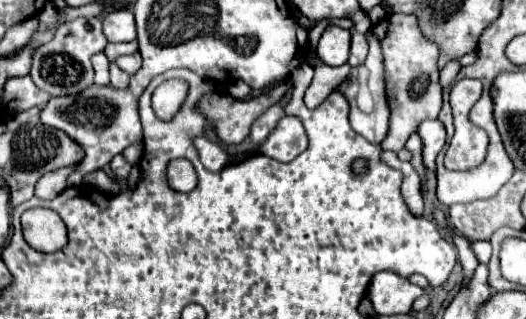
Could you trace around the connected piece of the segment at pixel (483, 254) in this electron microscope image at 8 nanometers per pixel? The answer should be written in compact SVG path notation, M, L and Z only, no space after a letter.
M475 241L471 245L480 264L488 264L492 255L492 246L489 241Z

